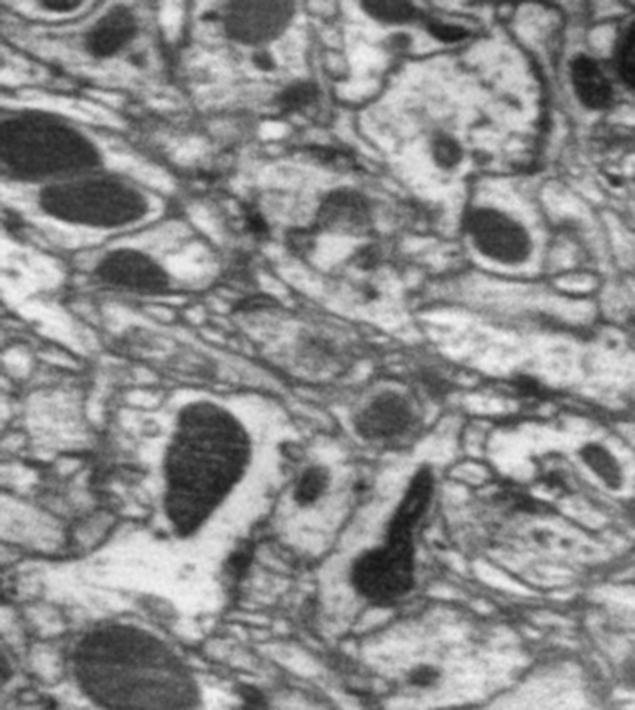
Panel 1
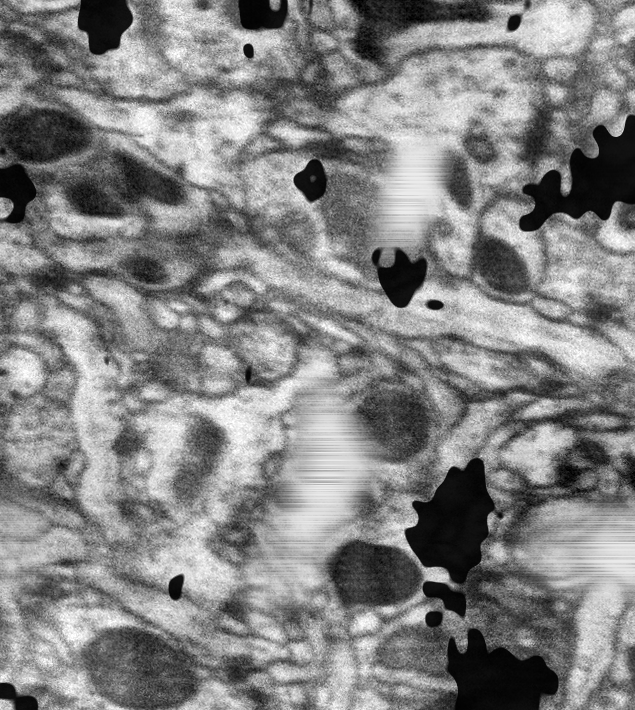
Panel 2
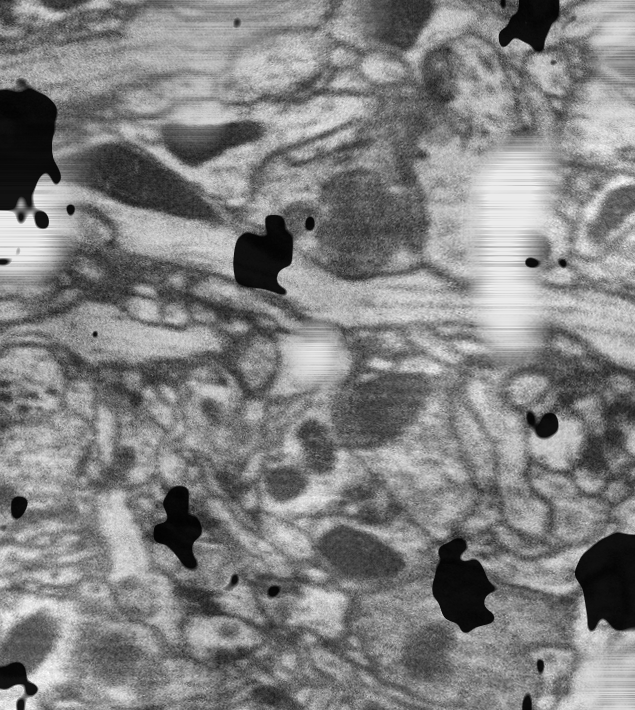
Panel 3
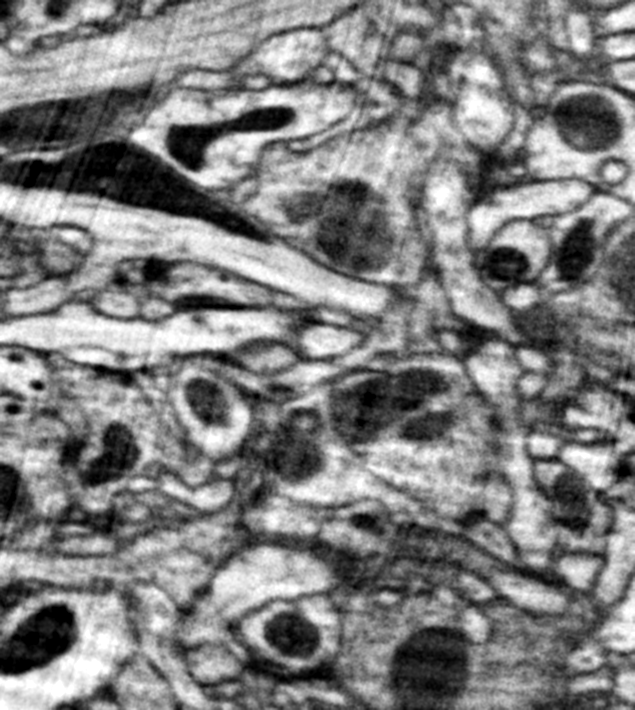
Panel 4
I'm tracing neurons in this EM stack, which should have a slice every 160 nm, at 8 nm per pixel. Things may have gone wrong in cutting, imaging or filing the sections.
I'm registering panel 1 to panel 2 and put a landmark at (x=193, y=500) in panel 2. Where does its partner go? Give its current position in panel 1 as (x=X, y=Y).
(x=197, y=500)

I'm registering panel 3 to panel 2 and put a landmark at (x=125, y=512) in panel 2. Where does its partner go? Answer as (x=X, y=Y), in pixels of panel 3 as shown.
(x=130, y=509)

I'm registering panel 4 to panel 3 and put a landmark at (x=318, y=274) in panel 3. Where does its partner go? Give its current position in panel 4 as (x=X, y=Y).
(x=317, y=272)

